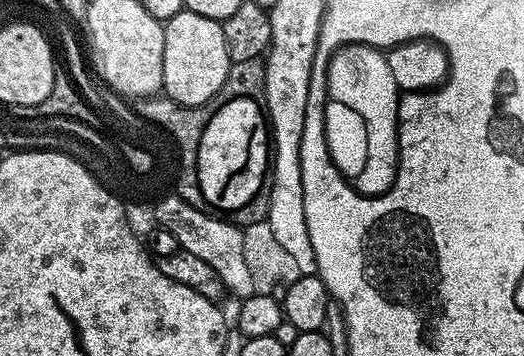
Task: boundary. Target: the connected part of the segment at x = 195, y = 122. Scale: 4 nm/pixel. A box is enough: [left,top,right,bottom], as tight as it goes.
[132,59,266,209]

